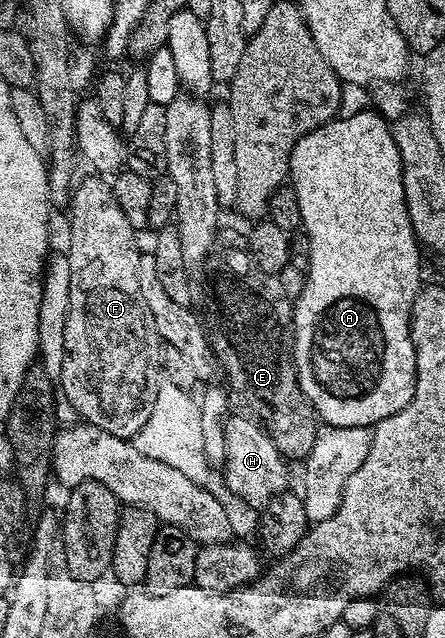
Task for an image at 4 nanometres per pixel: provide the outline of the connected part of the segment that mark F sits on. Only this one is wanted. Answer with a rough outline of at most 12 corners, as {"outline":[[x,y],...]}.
{"outline":[[75,183],[58,390],[135,439],[161,341],[137,231],[111,185]]}

